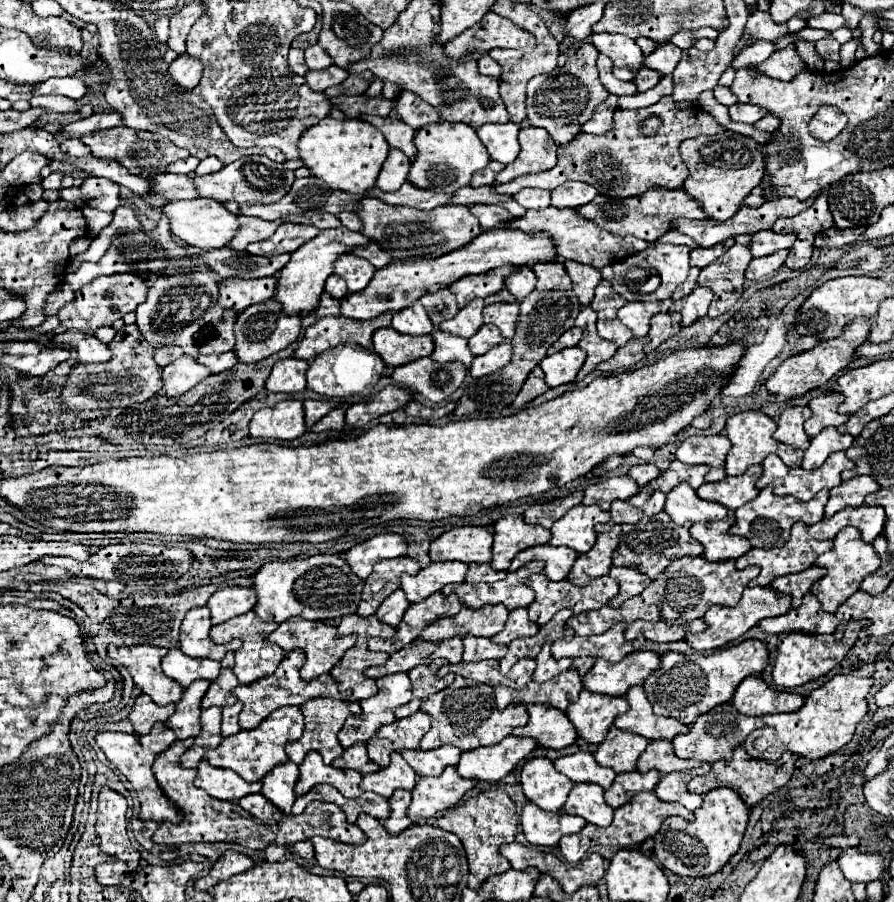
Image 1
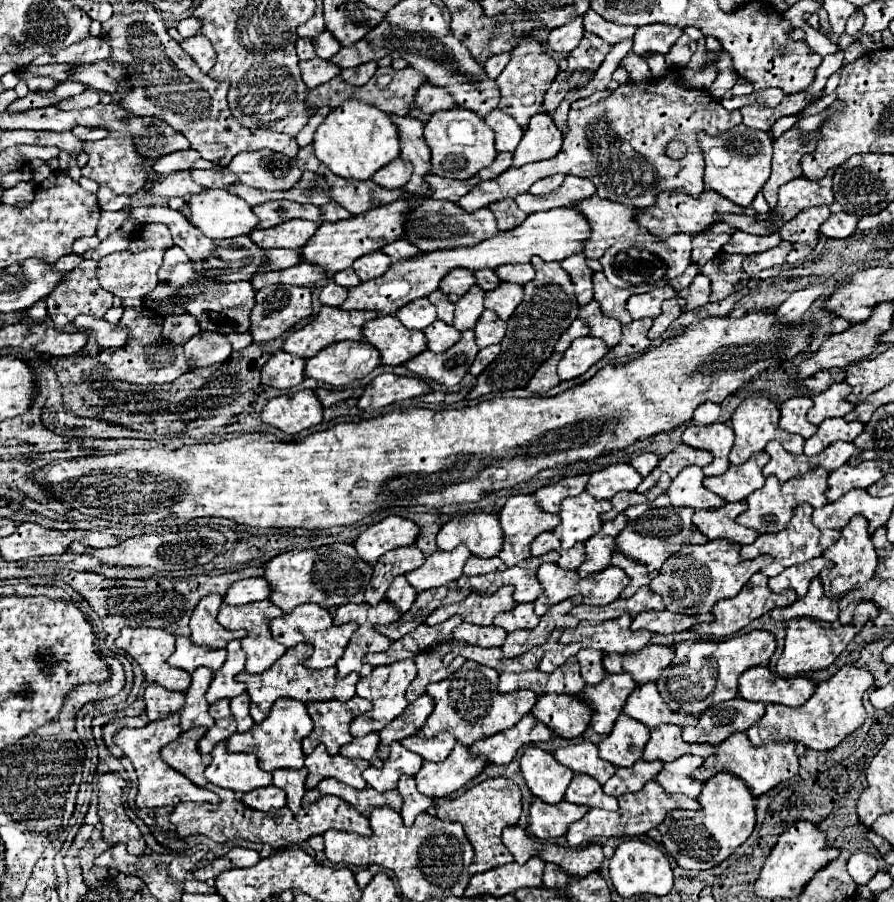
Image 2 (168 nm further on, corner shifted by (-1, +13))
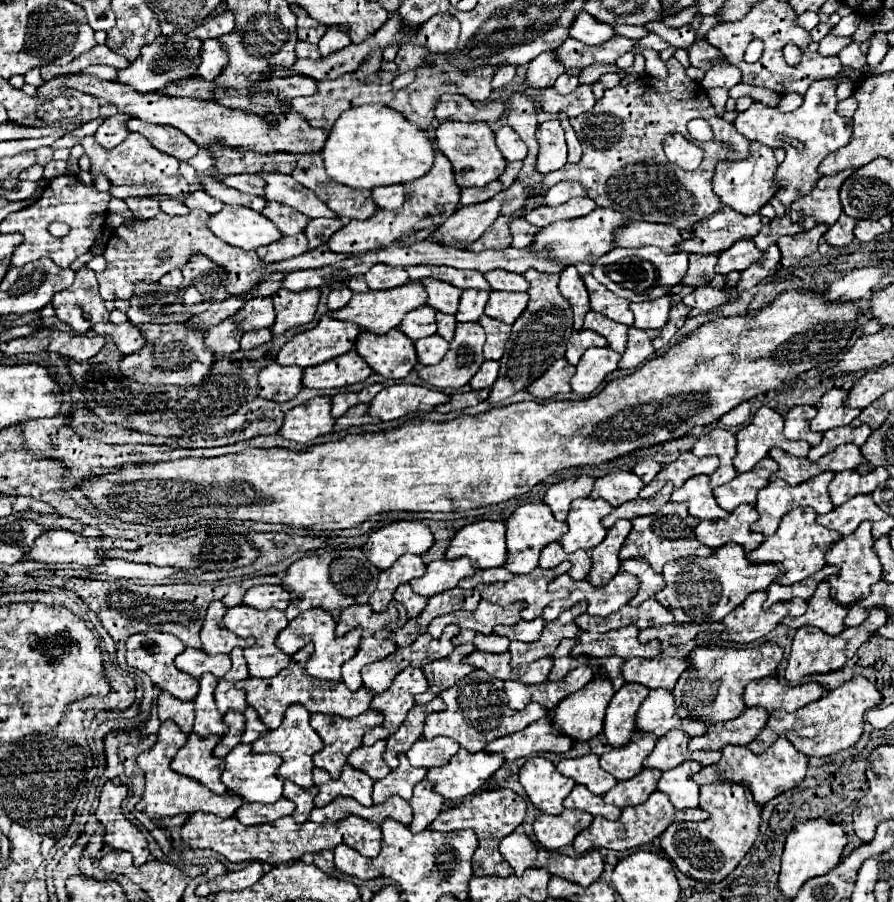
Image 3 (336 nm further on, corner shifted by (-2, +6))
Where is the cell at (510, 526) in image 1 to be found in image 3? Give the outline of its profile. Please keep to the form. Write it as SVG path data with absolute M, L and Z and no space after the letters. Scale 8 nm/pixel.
M544 502L538 504L522 504L518 506L512 516L506 520L506 544L508 544L508 560L506 568L512 574L528 574L538 566L538 558L544 546L558 542L568 532L568 524L554 518L550 508Z

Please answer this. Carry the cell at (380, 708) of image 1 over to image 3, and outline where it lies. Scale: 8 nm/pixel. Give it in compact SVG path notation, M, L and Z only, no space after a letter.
M408 666L408 670L402 670L384 694L374 696L372 708L384 714L384 724L378 728L372 728L364 736L364 744L372 746L374 742L386 740L388 736L392 736L402 726L408 712L416 704L414 696L426 690L428 690L428 680L420 668Z

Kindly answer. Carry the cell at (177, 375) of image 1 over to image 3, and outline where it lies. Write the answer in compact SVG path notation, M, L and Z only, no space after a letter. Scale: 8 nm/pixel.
M226 318L208 330L206 344L216 354L216 358L222 358L222 356L234 354L240 348L242 334L244 330L232 318Z

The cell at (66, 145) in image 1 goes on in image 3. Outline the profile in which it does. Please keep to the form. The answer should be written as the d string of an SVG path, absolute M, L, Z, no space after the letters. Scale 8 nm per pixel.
M118 112L116 116L112 116L112 118L108 118L108 120L104 120L104 122L100 124L100 128L98 128L98 132L94 134L94 138L96 138L104 148L114 148L114 146L118 146L118 144L130 134L130 130L126 128L126 122L128 122L130 118L132 118L130 114Z

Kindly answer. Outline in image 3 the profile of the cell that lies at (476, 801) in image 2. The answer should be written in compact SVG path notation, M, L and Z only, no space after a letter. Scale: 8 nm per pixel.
M498 788L498 790L482 790L474 794L472 798L464 800L462 804L456 804L452 808L446 808L438 814L438 818L432 822L430 830L436 832L454 832L454 830L464 830L472 828L478 836L478 848L472 858L473 875L475 876L512 876L514 870L512 866L502 858L498 852L498 844L504 836L512 834L522 822L526 814L526 802L512 790L508 788Z

